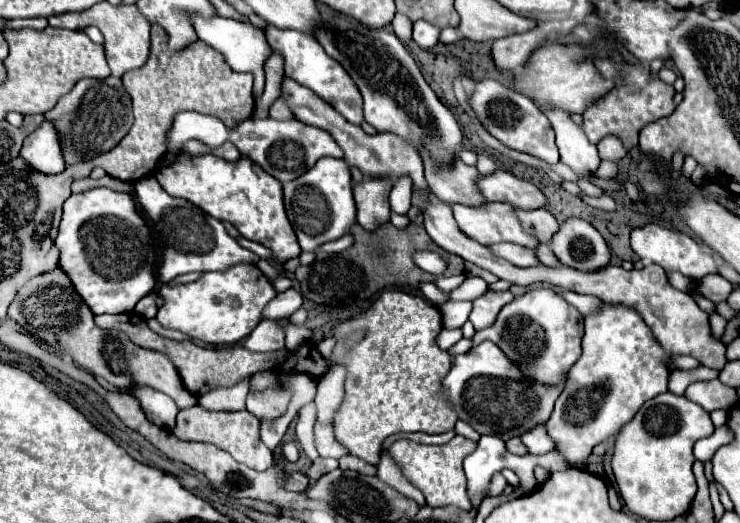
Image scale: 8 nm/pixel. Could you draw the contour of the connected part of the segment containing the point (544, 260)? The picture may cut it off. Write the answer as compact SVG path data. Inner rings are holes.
M539 244L539 246L535 248L535 252L537 252L537 260L539 260L541 264L545 264L545 266L557 266L557 264L559 264L557 258L555 258L555 254L551 252L551 248L549 248L547 244Z

